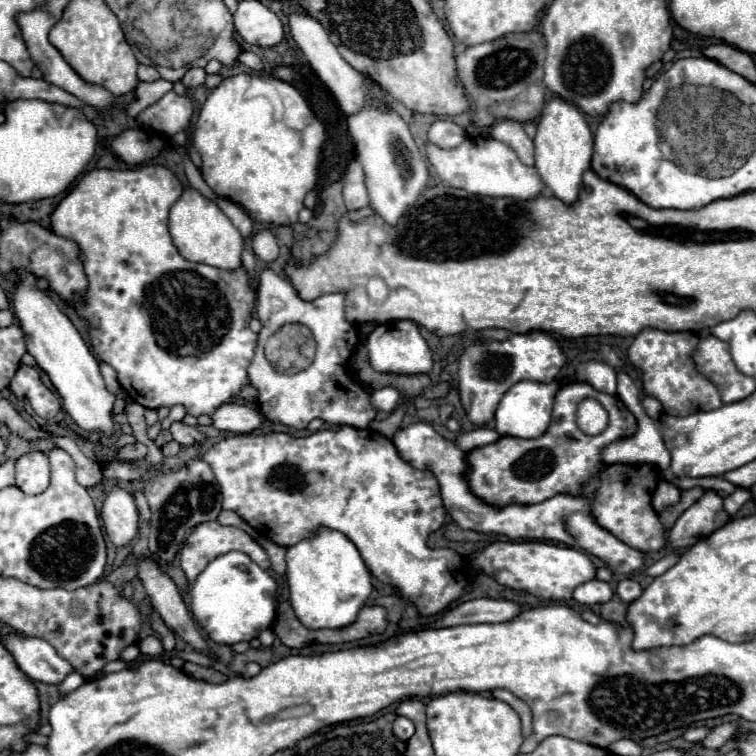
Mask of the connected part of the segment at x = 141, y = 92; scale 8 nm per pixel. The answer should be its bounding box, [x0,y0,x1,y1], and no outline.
[127,78,173,118]

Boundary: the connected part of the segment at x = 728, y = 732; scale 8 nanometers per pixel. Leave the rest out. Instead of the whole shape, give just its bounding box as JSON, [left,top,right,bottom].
[701,722,737,748]

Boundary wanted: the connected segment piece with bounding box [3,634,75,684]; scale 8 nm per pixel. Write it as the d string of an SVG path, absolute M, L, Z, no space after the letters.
M11 634L3 638L3 644L13 654L17 666L35 682L61 684L67 674L75 672L75 668L65 658L61 658L51 644L41 638L25 638L19 634Z

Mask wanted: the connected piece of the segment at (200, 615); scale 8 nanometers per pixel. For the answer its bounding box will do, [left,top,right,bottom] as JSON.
[191,552,275,644]

